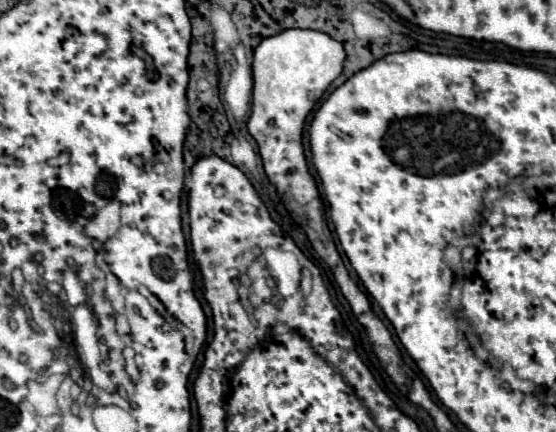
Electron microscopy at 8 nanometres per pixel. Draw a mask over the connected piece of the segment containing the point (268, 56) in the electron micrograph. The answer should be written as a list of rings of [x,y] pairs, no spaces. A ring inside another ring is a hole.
[[[290,28],[276,36],[264,38],[254,50],[254,98],[248,132],[258,142],[268,178],[276,184],[278,194],[290,208],[302,210],[310,202],[320,200],[316,180],[308,172],[302,130],[306,116],[328,90],[328,86],[342,74],[346,62],[344,46],[324,32]]]

